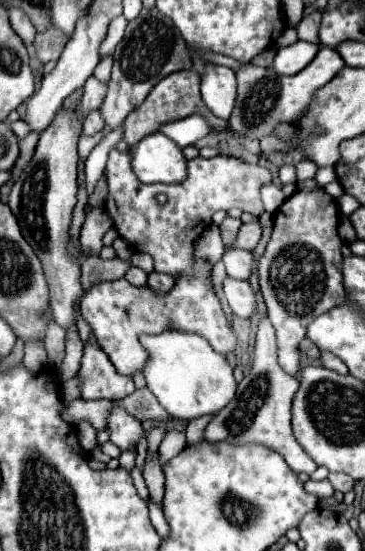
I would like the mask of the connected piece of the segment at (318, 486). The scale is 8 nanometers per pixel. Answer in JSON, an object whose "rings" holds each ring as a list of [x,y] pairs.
{"rings":[[[310,479],[304,484],[304,488],[307,492],[315,494],[318,497],[331,497],[335,493],[327,479],[322,481],[313,481]]]}

